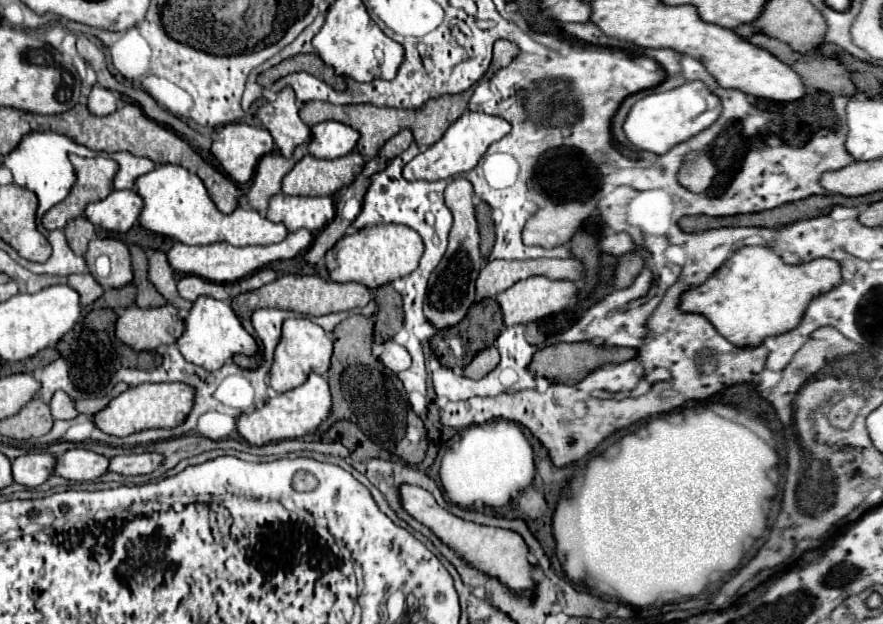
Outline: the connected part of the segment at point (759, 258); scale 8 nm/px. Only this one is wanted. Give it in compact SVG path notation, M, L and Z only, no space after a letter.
M746 245L734 251L734 255L700 287L690 289L680 299L680 307L686 313L700 313L704 315L720 335L724 335L736 347L758 347L764 339L776 337L796 329L804 317L808 303L822 293L828 293L842 281L842 267L834 259L814 259L802 265L786 265L782 257L768 247Z

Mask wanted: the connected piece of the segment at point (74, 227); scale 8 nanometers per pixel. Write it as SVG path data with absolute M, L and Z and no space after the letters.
M78 217L78 219L70 221L70 223L64 227L64 233L66 233L66 239L68 239L70 249L72 249L76 255L86 255L88 243L90 243L90 239L94 237L94 225L92 225L86 217Z

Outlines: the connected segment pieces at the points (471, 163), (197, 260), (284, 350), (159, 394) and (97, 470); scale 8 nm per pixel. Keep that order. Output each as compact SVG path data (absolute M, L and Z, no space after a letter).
M466 111L456 123L452 123L448 127L448 131L444 133L444 137L430 145L426 151L422 151L420 155L416 155L406 167L404 167L404 177L406 179L424 179L424 181L438 181L438 179L448 179L448 177L456 177L460 173L468 173L472 171L478 161L482 159L482 155L486 153L486 149L500 141L506 133L510 133L510 123L502 117L496 115L488 115L488 113L474 113L474 111Z
M300 229L296 233L288 233L288 237L276 245L266 245L266 247L234 247L230 243L212 243L212 245L200 245L200 247L190 247L184 243L176 243L170 251L168 251L168 261L170 267L178 273L184 275L198 275L204 279L210 279L214 283L234 283L242 277L252 275L254 271L262 269L264 265L272 263L272 261L280 261L280 259L294 259L296 255L304 253L310 243L312 243L314 235L308 229Z
M286 319L282 325L282 339L278 343L278 351L274 353L274 367L270 369L270 387L276 393L286 393L294 387L300 387L310 373L326 375L330 369L332 357L332 337L322 331L316 323L308 319Z
M142 383L112 399L106 411L96 415L94 423L98 429L114 437L126 437L144 429L174 429L186 421L194 407L194 399L196 391L188 383Z
M78 447L78 449L68 449L62 455L56 455L56 465L52 473L70 481L90 481L106 473L106 467L108 467L108 457Z

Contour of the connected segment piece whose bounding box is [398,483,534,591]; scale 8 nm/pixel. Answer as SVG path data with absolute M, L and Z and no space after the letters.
M402 483L398 487L398 495L406 513L410 513L422 525L430 527L450 549L460 553L474 567L482 567L482 571L502 579L502 583L506 583L514 591L524 591L534 585L534 579L530 577L530 561L526 559L528 557L526 543L518 533L498 529L498 527L484 527L484 525L458 519L456 515L442 509L426 489L416 487L416 485Z

